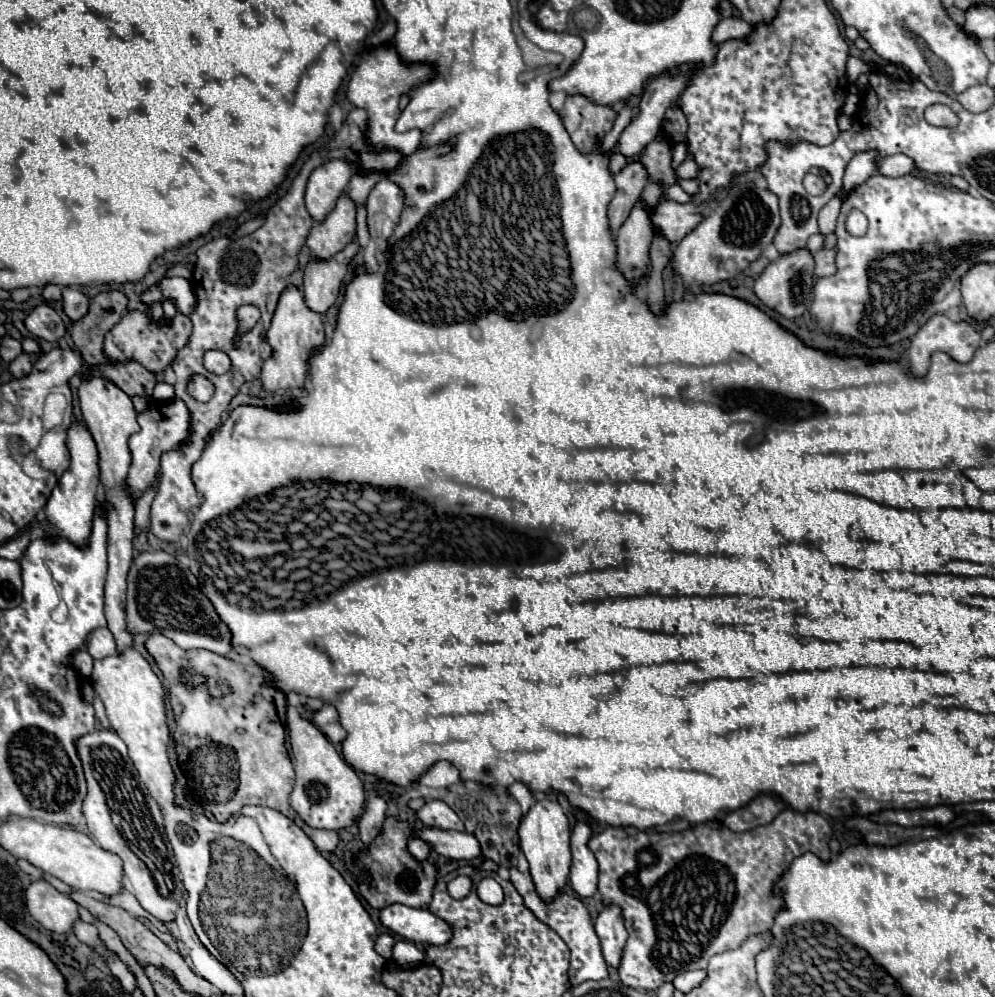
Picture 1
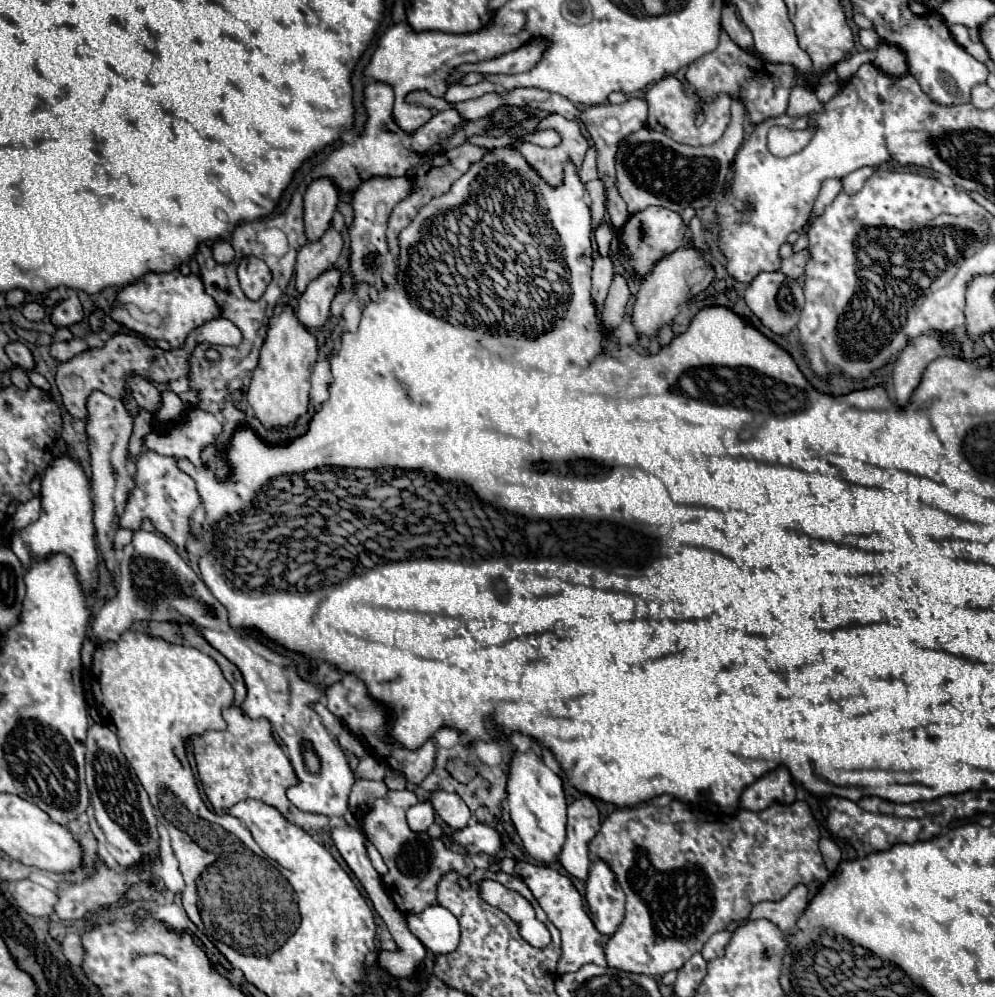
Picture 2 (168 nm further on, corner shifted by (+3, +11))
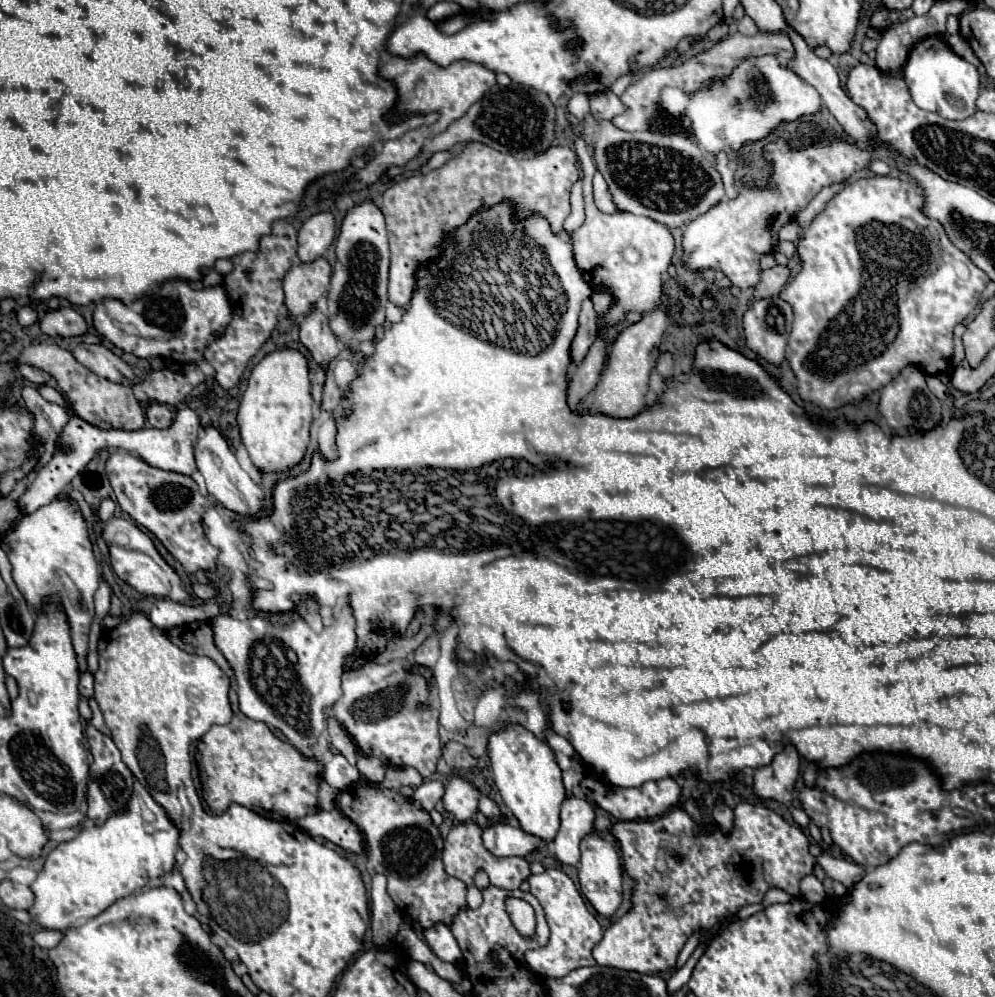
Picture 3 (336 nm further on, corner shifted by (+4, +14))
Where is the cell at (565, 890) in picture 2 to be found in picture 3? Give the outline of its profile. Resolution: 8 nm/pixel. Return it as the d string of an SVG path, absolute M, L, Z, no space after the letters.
M552 868L542 874L532 874L528 878L528 884L530 884L530 894L536 896L536 900L544 908L544 916L550 926L548 944L536 950L526 950L524 954L524 960L532 968L532 972L542 978L564 978L566 974L570 974L570 970L582 966L594 966L596 962L592 958L592 948L600 942L604 930L598 924L596 916L590 914L590 910L586 908L574 882L562 870Z

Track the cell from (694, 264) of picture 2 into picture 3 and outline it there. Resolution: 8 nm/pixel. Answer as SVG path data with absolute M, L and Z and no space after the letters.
M664 304L662 308L644 316L638 324L628 326L618 336L618 340L612 346L612 352L608 354L608 366L602 372L602 378L596 386L594 402L588 408L584 408L584 412L606 414L612 418L634 418L644 410L648 376L650 376L650 370L654 368L656 358L660 354L660 344L662 344L662 336L666 332L666 326L668 326L668 318L670 318L668 308Z

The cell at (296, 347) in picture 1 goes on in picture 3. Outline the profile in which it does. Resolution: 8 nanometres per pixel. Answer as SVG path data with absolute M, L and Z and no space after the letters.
M286 348L272 352L252 370L236 420L240 440L248 450L254 468L264 474L288 472L304 460L312 424L312 406L308 362L298 350Z

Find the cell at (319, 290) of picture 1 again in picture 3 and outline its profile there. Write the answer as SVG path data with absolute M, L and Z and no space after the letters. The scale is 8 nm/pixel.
M312 310L312 314L302 318L300 342L308 348L308 352L312 354L312 360L324 370L342 350L342 346L334 338L332 330L328 328L328 318L324 314L320 314L318 310Z

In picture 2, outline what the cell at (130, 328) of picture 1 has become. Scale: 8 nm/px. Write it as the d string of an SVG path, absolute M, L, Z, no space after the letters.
M127 331L127 333L111 335L103 347L87 349L83 353L79 353L77 357L73 357L71 361L59 363L55 379L57 379L57 387L61 391L61 397L63 397L67 411L79 419L85 419L85 415L87 415L85 401L93 389L99 389L99 391L103 391L115 399L123 399L125 397L125 381L127 381L129 373L143 375L143 377L157 381L157 383L169 383L171 379L177 379L181 375L189 375L188 359L191 353L181 351L181 349L165 351L167 365L163 369L155 367L151 361L157 353L159 353L159 349L157 347L151 349L141 335Z

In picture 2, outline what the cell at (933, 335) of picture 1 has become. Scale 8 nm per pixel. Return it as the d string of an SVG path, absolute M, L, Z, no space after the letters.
M923 333L907 343L907 347L899 353L895 367L893 367L893 381L895 381L895 401L897 405L905 405L913 393L913 389L919 385L921 375L937 357L949 357L959 355L961 345L953 339L945 339L947 333Z

